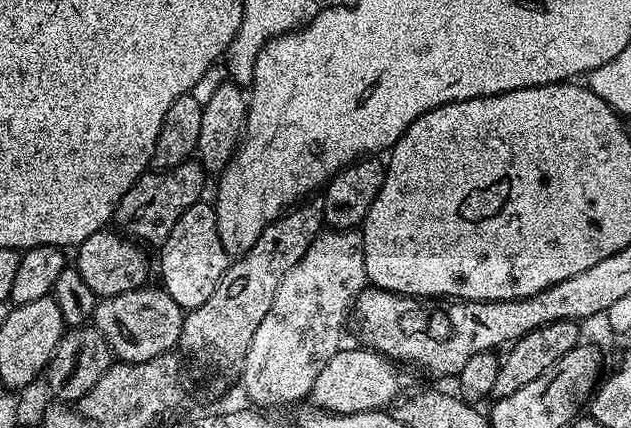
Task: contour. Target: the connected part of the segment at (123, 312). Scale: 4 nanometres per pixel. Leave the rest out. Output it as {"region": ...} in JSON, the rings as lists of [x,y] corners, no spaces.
{"region":[[[146,284],[138,290],[100,299],[93,309],[91,322],[112,348],[114,359],[146,362],[160,354],[170,353],[180,343],[182,317],[181,306],[167,296],[164,288],[157,284]]]}

